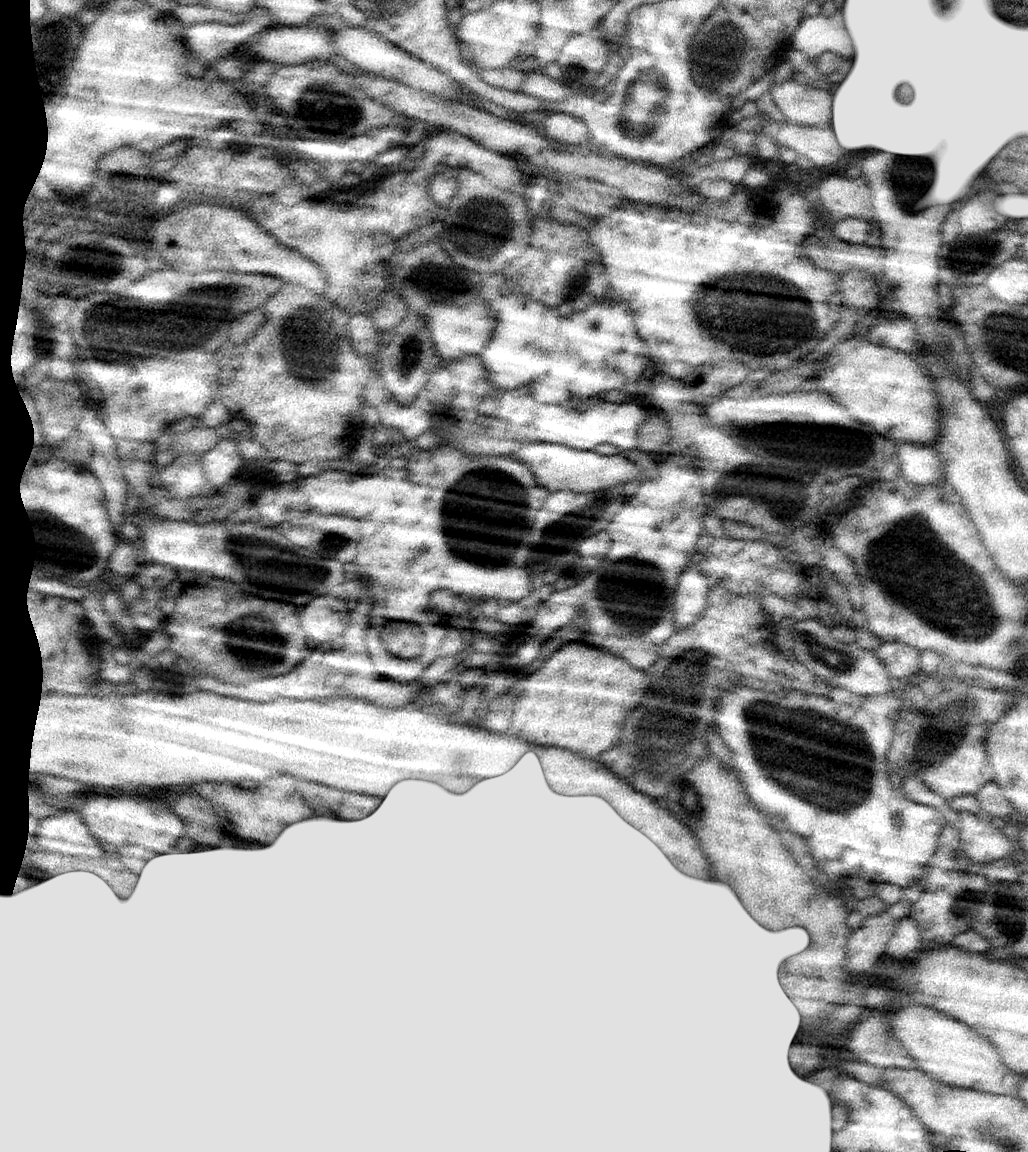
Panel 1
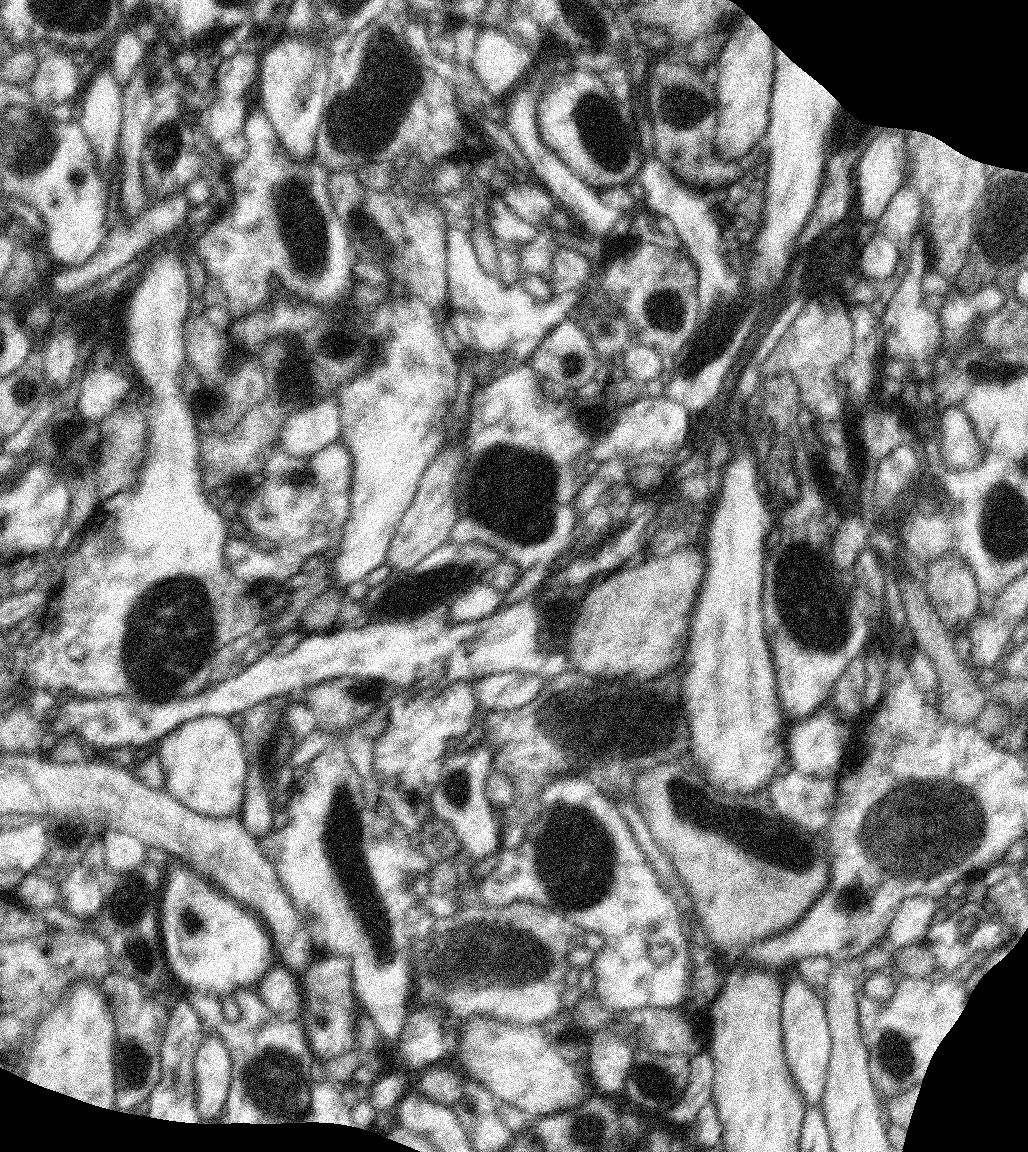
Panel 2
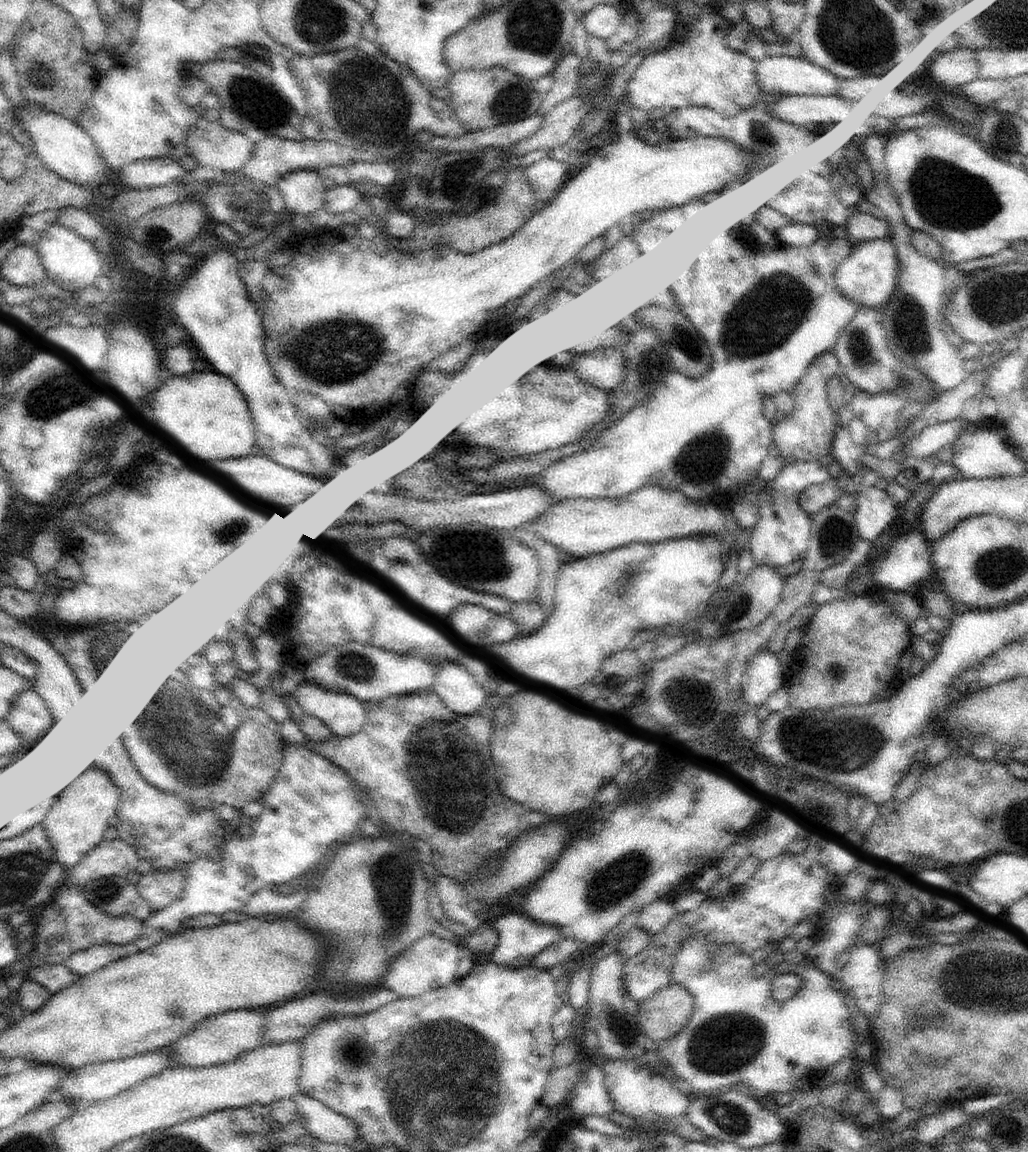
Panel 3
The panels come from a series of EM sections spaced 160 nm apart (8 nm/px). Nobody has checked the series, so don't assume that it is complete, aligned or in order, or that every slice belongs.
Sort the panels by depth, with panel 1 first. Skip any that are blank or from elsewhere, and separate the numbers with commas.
1, 2, 3

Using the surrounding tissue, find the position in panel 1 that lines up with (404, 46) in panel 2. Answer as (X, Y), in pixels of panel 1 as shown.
(97, 337)

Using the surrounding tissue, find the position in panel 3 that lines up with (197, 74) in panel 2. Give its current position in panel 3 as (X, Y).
(849, 184)

